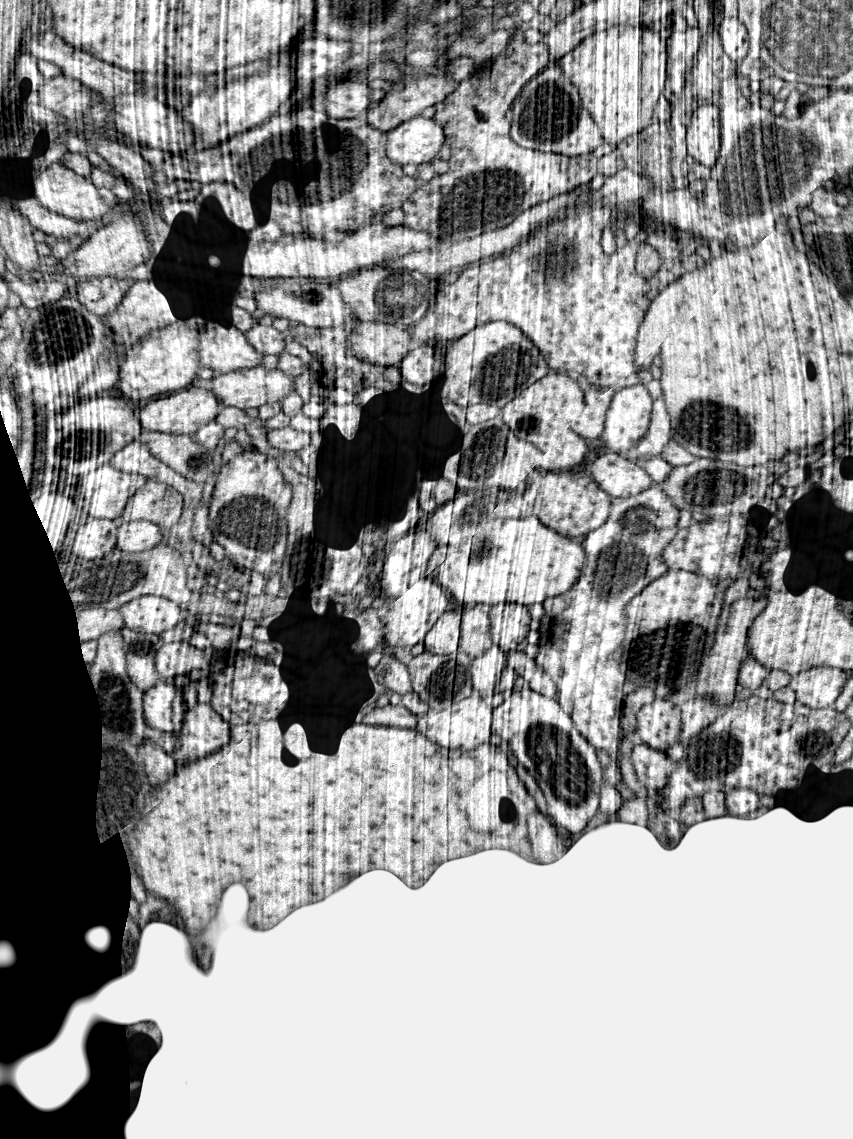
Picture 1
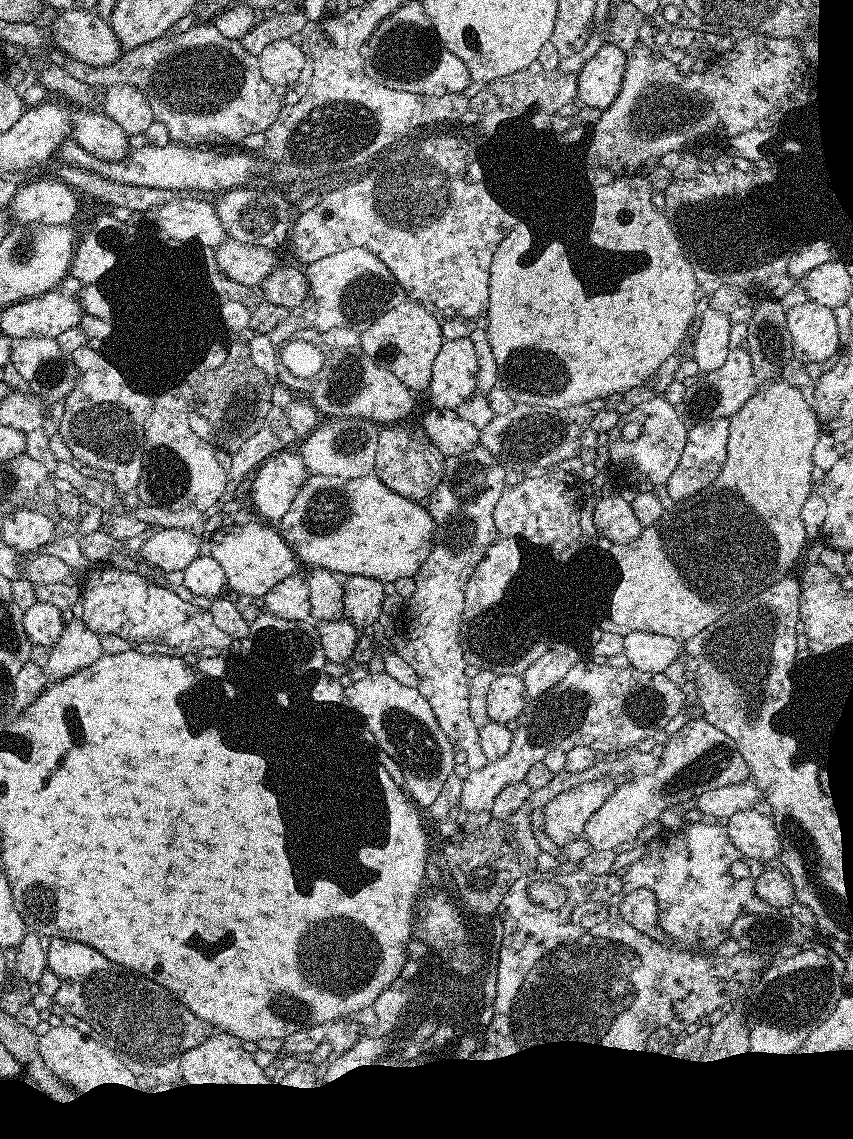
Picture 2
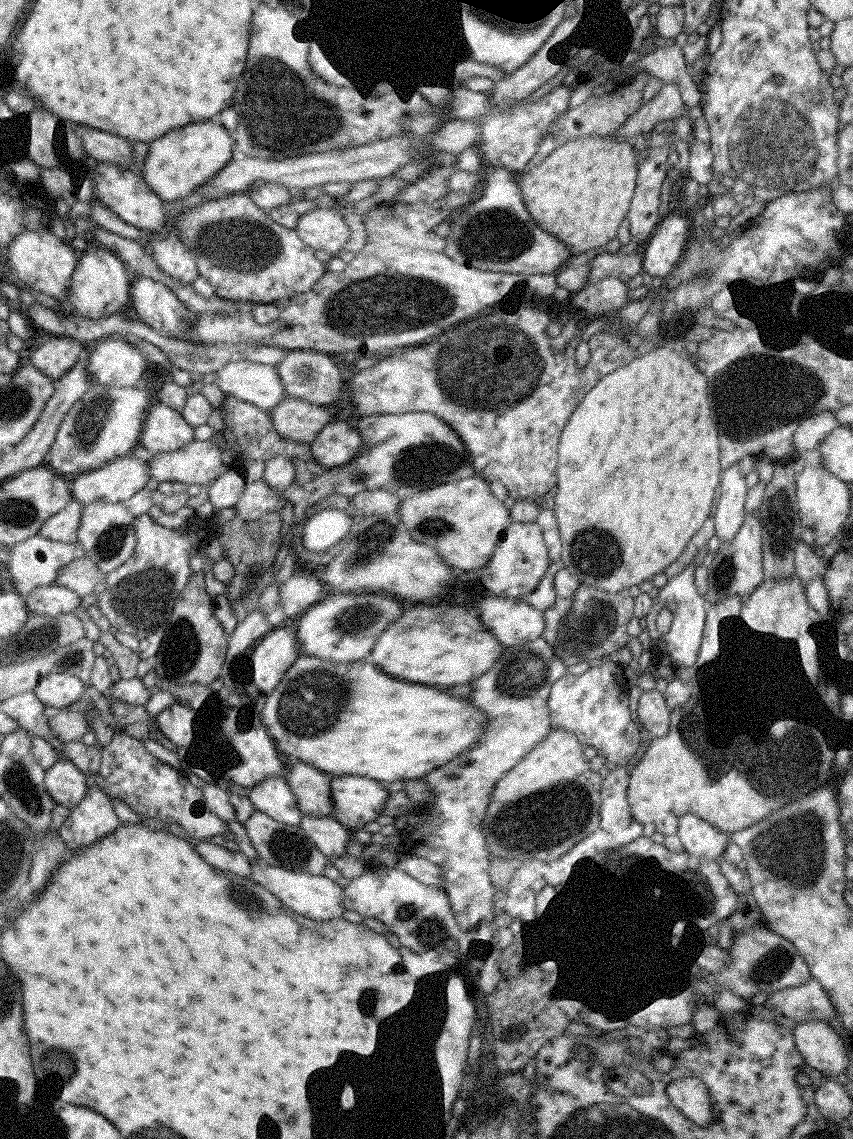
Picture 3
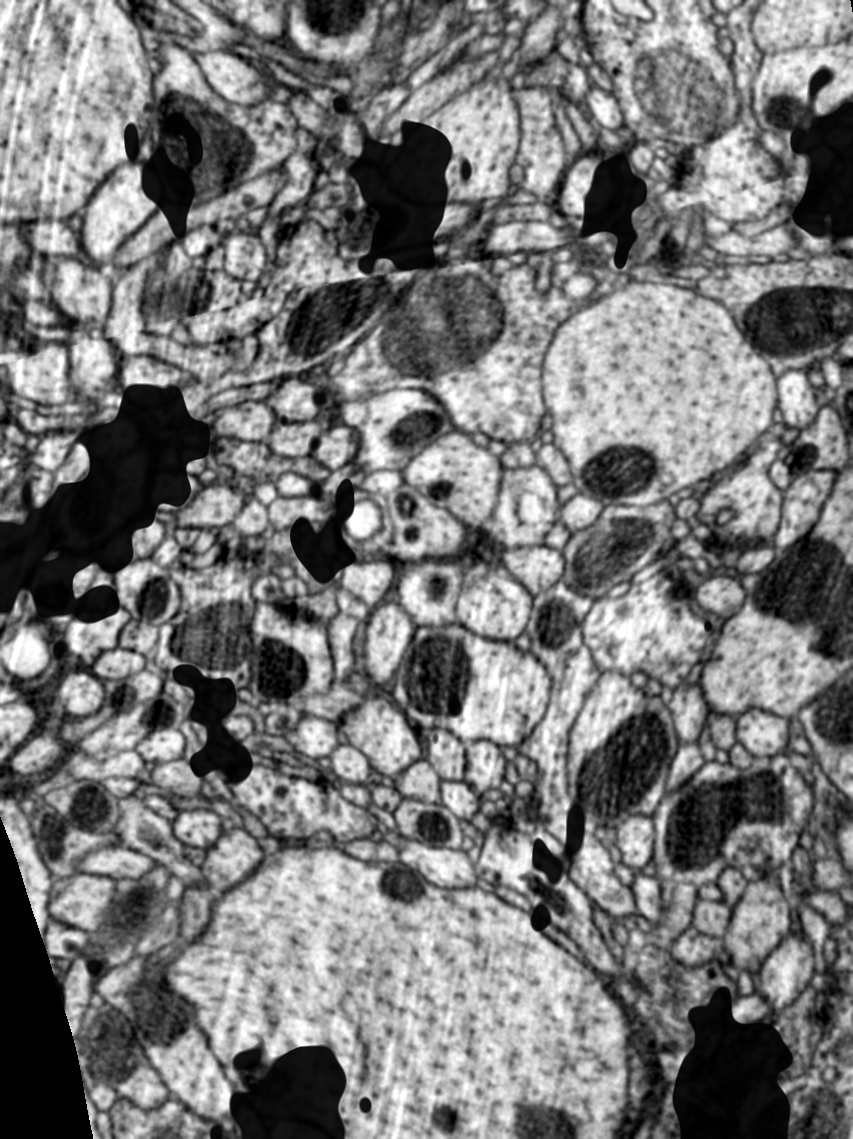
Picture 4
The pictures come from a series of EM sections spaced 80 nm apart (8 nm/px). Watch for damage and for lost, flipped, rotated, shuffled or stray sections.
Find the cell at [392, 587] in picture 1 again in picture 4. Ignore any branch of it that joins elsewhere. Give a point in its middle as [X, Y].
[387, 635]

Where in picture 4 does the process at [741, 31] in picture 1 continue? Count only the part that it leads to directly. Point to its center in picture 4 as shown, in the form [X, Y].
[605, 107]

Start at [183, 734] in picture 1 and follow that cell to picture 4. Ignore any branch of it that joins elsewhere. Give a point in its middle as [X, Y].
[239, 853]

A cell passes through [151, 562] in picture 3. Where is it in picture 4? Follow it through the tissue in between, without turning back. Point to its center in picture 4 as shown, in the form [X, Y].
[210, 638]

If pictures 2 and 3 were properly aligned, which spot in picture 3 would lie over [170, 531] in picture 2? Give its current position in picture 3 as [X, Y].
[176, 702]

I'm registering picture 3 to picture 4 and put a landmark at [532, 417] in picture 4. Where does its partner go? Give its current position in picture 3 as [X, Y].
[543, 483]

